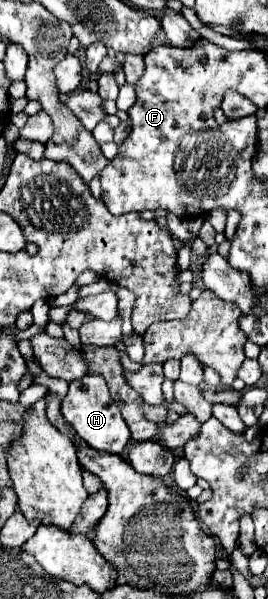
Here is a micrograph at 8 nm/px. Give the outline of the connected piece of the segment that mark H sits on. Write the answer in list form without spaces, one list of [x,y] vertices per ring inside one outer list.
[[[88,374],[80,380],[70,382],[68,394],[62,400],[62,414],[64,414],[66,422],[74,426],[74,430],[80,438],[84,438],[92,448],[96,448],[100,452],[120,454],[130,440],[130,430],[128,430],[126,422],[122,420],[118,404],[112,400],[106,380],[102,376]]]

